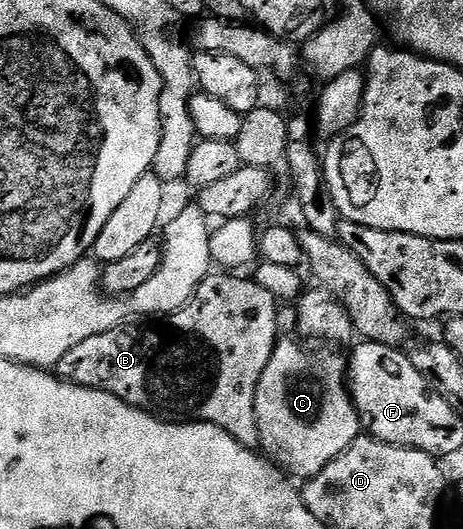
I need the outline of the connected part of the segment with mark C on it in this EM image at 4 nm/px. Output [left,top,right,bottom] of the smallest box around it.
[254,337,362,481]

